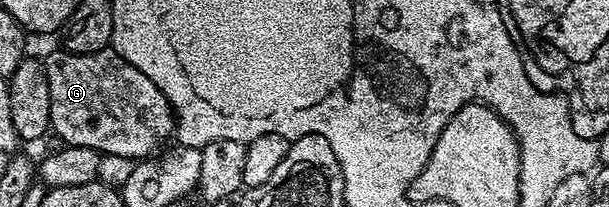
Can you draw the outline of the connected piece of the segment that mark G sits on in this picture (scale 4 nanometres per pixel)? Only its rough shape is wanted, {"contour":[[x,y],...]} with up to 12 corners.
{"contour":[[110,47],[45,57],[50,131],[132,162],[172,139],[153,78]]}

